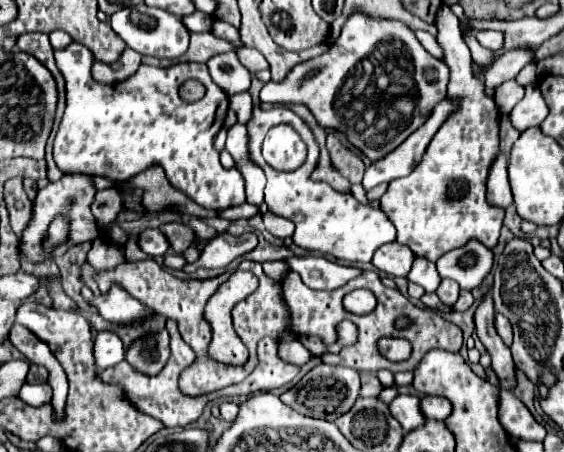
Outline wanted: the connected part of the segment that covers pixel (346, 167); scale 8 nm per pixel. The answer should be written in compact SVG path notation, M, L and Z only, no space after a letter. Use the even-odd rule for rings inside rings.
M330 132L328 134L328 140L326 140L326 148L330 152L330 160L332 164L336 166L336 170L348 178L352 184L356 182L362 182L362 174L364 174L364 162L360 156L356 156L354 152L350 152L346 146L342 146L340 138L336 132Z

